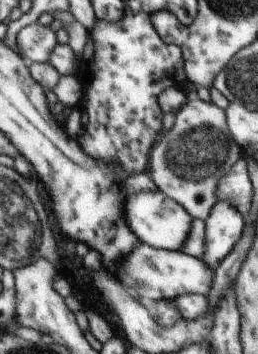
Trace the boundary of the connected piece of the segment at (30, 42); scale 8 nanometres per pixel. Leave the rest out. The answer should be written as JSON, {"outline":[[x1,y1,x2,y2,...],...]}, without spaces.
{"outline":[[38,21,27,24,19,30,16,37,16,46,20,50,20,56,28,63,47,64,52,50,59,45,55,33,49,26]]}

